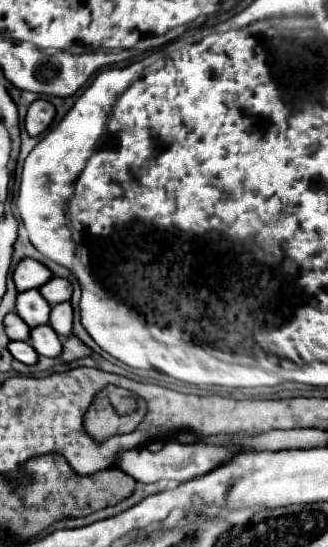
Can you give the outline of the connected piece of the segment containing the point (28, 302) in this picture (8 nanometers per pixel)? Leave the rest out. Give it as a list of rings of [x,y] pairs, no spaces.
[[[27,290],[17,296],[17,314],[27,322],[29,328],[43,326],[49,322],[51,306],[43,296],[39,296],[37,290]]]

